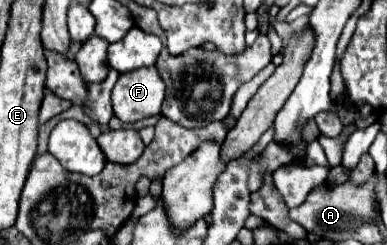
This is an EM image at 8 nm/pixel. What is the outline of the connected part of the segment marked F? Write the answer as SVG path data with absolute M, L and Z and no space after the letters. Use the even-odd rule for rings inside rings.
M156 66L120 74L112 90L114 114L122 122L136 122L160 114L162 100L164 100L164 82Z

